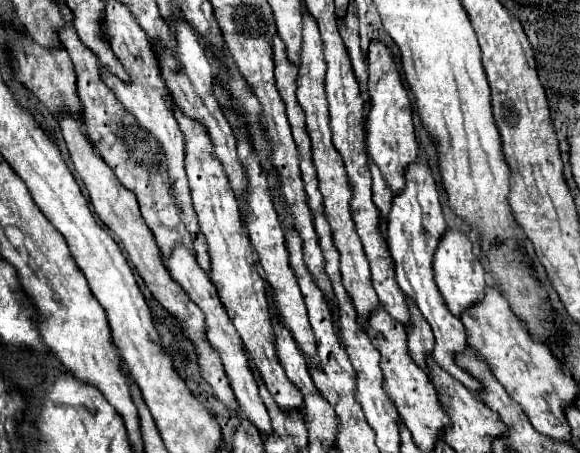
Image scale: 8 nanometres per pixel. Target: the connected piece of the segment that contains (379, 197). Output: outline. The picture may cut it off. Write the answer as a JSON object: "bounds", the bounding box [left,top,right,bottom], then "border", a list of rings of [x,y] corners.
{"bounds":[369,160,393,236],"border":[[[369,160],[369,170],[371,170],[371,174],[373,174],[373,202],[379,206],[379,210],[381,210],[381,216],[383,216],[383,224],[381,224],[381,228],[383,228],[383,234],[387,236],[387,214],[389,214],[389,210],[391,210],[391,200],[393,200],[393,194],[391,194],[391,190],[387,188],[387,184],[383,182],[383,176],[381,176],[381,172],[379,172],[379,168]]]}

